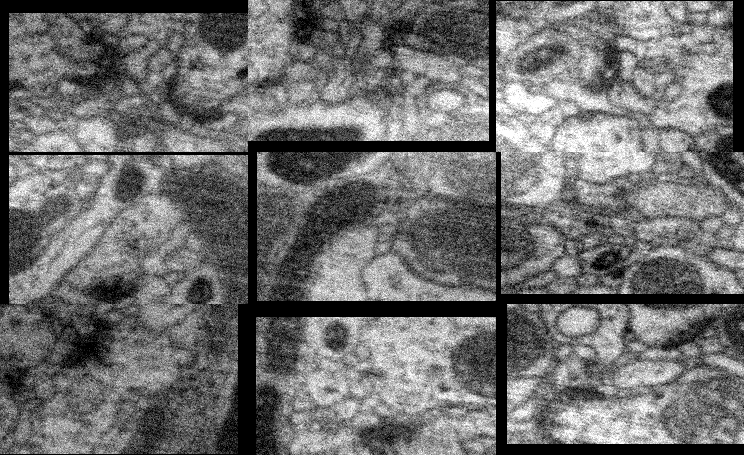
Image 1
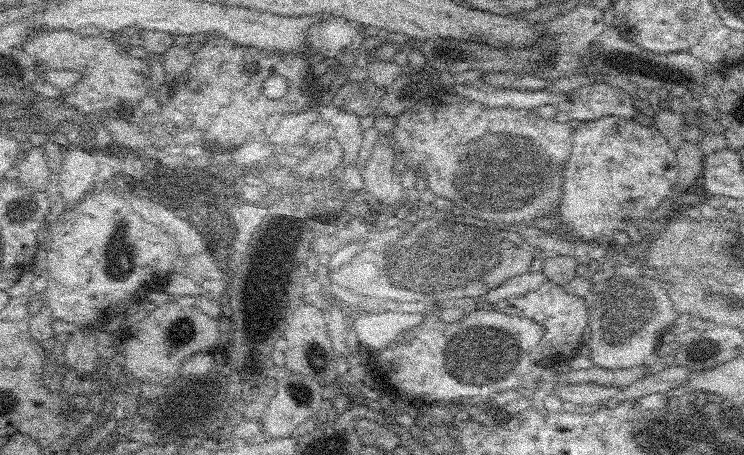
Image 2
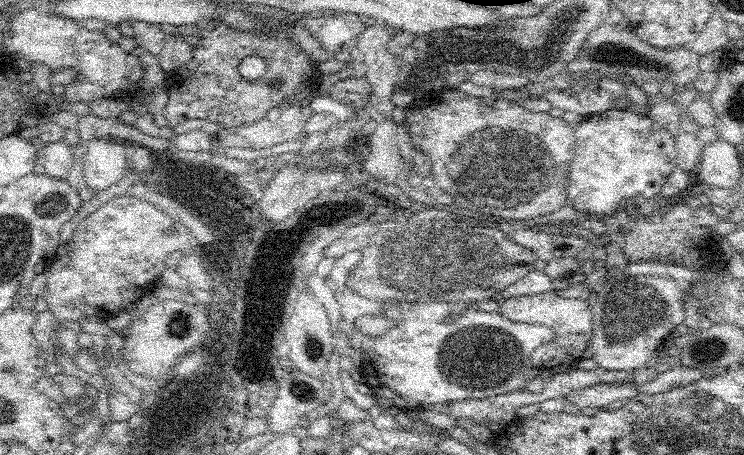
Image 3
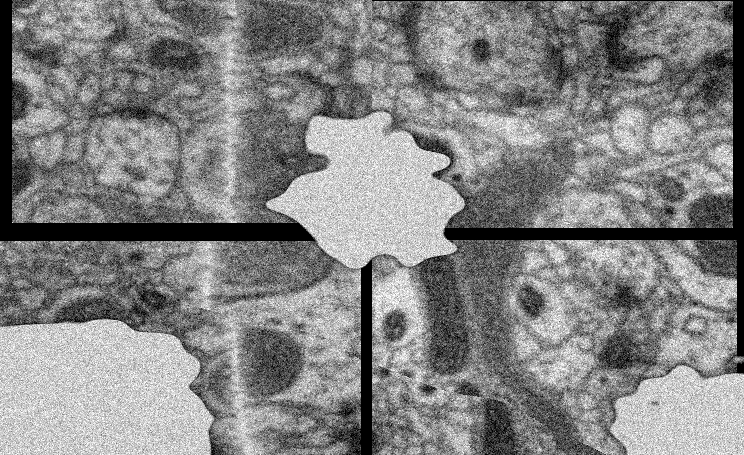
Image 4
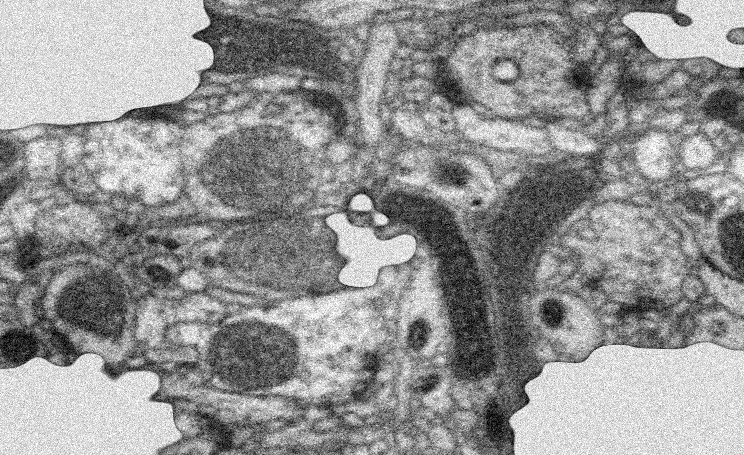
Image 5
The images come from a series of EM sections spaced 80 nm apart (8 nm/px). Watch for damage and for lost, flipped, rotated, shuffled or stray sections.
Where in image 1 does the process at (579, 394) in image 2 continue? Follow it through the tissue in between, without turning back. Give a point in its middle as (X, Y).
(645, 373)

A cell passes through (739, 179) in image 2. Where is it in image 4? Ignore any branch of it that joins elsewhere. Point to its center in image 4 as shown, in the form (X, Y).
(47, 150)

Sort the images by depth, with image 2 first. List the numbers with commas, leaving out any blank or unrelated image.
2, 3, 5, 4, 1

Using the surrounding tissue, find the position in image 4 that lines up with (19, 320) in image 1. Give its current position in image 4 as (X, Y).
(692, 320)

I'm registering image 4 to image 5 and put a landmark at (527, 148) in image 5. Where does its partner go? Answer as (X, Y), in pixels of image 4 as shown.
(501, 136)

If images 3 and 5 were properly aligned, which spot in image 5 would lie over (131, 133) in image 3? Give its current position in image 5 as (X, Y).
(625, 134)

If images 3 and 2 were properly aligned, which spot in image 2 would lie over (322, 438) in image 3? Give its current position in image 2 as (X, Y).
(324, 435)

